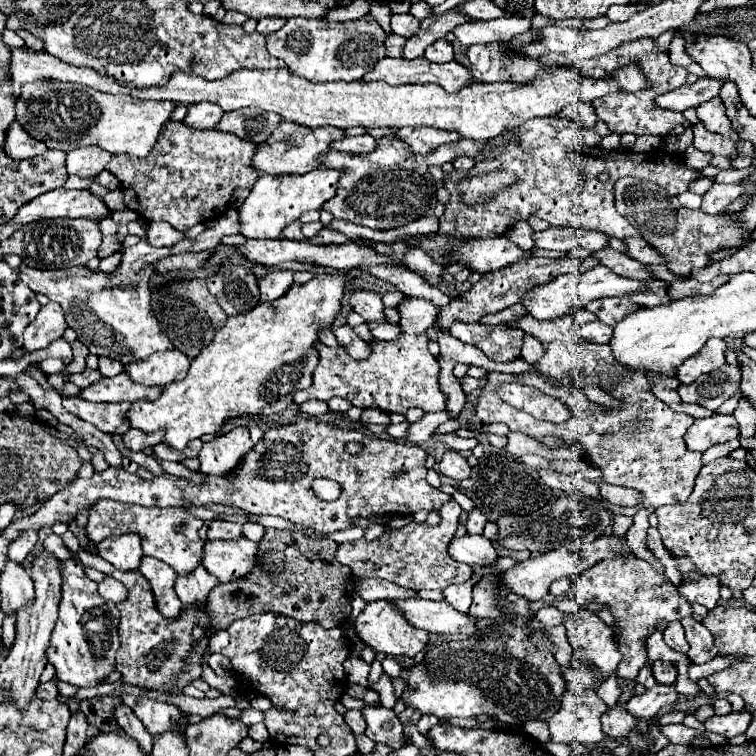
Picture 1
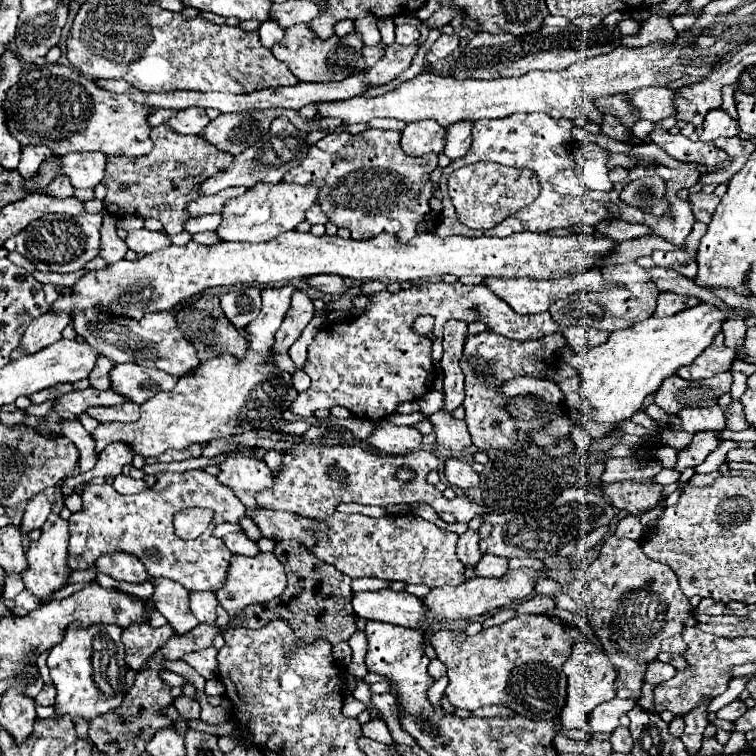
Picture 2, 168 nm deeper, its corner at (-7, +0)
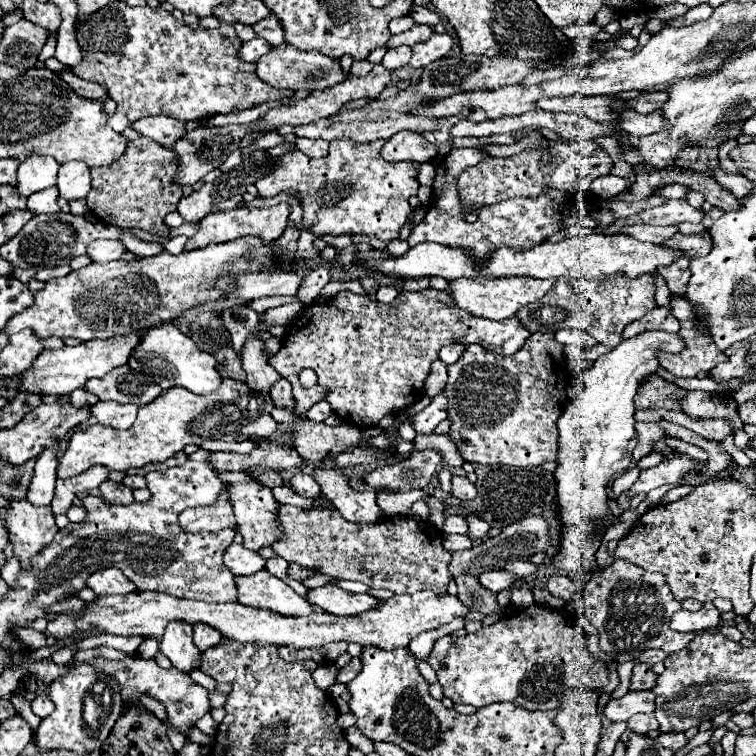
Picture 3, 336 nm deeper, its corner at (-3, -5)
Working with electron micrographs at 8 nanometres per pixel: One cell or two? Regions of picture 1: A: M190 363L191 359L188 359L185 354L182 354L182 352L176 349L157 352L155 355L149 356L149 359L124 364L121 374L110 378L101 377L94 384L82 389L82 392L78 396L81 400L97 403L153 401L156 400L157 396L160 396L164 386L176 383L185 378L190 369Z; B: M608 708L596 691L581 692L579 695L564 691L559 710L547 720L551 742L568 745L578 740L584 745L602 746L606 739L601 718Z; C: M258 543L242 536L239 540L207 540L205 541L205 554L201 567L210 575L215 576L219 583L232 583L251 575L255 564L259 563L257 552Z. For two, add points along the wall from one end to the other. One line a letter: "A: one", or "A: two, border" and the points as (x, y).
A: two, border (122, 371), (135, 383), (145, 386), (162, 387)
B: one
C: one

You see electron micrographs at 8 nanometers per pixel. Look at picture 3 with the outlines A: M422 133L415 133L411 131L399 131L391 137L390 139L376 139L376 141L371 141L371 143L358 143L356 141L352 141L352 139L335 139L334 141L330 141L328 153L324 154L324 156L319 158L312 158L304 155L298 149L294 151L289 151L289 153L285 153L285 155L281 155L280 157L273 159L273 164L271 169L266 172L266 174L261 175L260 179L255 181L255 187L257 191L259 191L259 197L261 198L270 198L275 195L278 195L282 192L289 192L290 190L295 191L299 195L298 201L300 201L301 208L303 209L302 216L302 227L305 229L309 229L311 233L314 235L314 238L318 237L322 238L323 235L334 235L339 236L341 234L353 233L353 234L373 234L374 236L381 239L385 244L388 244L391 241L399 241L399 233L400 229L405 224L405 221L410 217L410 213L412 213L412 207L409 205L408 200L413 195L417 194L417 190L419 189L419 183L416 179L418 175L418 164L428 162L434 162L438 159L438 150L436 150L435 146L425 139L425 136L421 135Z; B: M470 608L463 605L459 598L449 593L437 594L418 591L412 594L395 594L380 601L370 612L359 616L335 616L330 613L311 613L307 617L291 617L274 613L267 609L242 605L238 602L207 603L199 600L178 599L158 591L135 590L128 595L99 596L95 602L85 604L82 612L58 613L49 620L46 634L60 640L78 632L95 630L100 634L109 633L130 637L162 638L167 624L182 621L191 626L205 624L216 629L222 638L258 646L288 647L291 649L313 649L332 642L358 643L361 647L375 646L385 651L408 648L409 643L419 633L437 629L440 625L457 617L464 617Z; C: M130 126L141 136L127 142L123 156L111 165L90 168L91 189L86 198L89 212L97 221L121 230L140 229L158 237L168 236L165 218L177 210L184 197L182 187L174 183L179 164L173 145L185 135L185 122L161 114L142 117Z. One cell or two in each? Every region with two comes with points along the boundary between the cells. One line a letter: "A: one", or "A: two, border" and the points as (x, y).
A: two, border (385, 140), (379, 152), (382, 158), (389, 162), (406, 160), (418, 163)
B: one
C: two, border (141, 136), (148, 136), (156, 142), (172, 148)

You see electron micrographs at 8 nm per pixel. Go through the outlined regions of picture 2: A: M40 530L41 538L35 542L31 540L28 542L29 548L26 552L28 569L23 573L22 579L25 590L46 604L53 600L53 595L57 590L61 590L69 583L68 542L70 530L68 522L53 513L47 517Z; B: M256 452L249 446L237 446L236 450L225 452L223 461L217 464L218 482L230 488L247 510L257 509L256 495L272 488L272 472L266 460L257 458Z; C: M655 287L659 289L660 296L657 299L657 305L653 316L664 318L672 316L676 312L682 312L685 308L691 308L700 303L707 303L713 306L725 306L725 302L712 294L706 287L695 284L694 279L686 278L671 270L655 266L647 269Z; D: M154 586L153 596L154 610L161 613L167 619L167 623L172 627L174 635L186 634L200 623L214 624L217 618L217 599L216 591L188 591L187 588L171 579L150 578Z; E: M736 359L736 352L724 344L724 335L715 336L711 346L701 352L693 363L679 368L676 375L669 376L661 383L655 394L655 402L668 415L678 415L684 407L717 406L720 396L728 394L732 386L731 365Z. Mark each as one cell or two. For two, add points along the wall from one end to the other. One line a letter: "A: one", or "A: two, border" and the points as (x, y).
A: one
B: one
C: two, border (660, 292), (668, 290), (684, 295), (692, 295), (696, 296), (701, 302)
D: two, border (189, 591), (189, 608), (199, 623)
E: two, border (728, 372), (723, 371), (710, 377), (693, 380), (687, 380), (676, 375)

